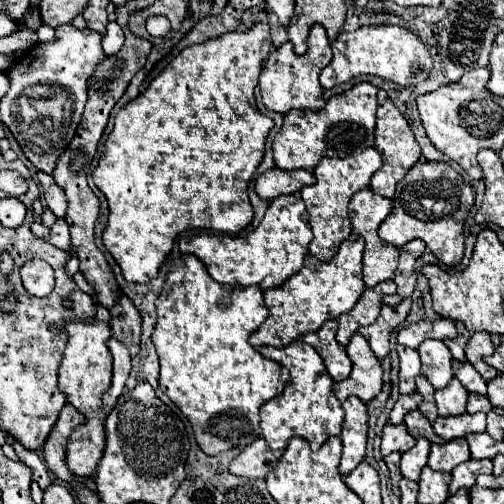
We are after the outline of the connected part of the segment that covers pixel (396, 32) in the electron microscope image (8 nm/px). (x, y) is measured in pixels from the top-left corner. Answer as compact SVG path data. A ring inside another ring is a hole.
M373 25L359 27L351 33L341 31L333 43L333 61L331 67L335 71L335 81L345 83L357 75L377 75L381 79L393 81L403 87L411 87L421 83L431 71L431 55L419 37L397 25Z

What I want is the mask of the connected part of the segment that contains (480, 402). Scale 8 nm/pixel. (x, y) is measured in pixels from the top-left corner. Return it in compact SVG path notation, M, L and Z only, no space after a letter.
M471 393L471 395L469 395L469 403L467 403L467 413L479 413L479 411L489 413L489 411L493 411L493 405L489 403L487 397Z

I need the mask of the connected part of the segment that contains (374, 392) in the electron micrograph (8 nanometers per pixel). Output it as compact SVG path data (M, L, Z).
M359 333L353 335L351 343L347 345L347 355L353 361L353 371L349 379L335 383L333 393L345 401L349 395L357 395L361 401L371 401L379 395L383 387L383 369L377 357L373 355L367 339Z

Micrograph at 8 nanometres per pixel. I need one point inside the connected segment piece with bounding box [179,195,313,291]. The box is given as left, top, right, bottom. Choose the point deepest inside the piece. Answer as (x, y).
(273, 252)

